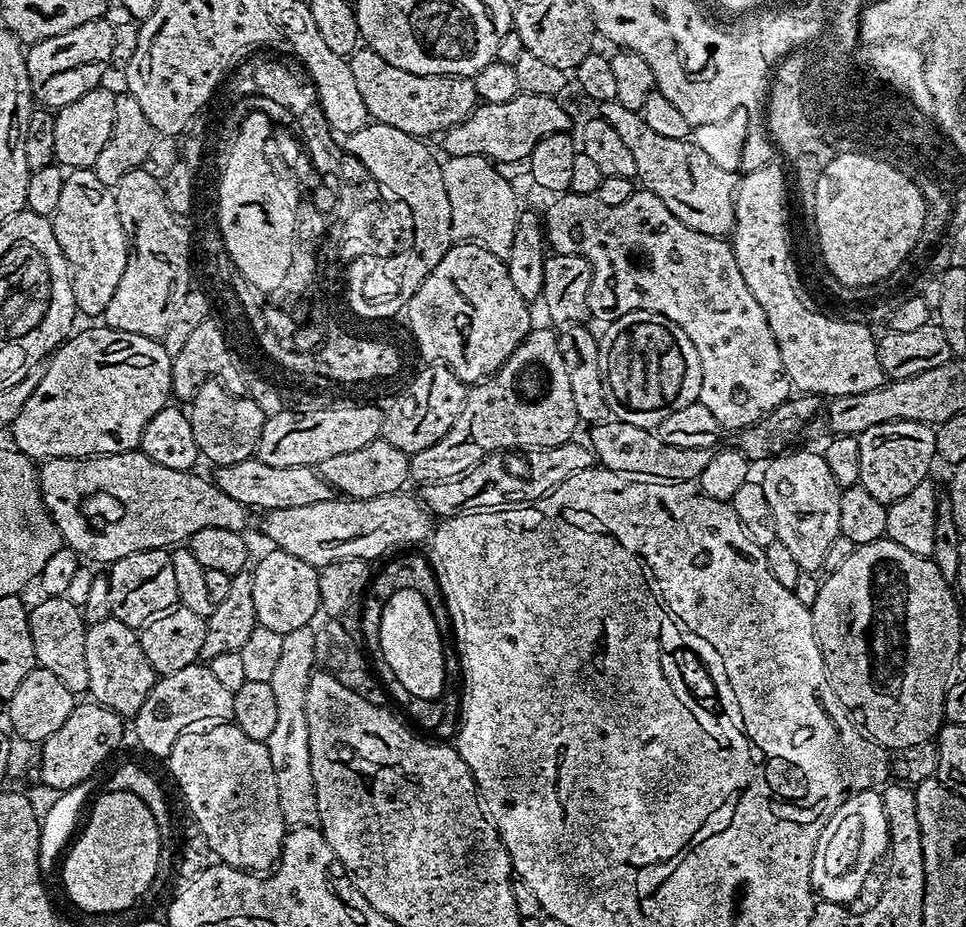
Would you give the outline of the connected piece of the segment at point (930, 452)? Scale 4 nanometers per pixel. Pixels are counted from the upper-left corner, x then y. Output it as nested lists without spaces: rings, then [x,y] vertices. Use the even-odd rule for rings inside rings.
[[[891,420],[880,424],[877,428],[868,428],[861,432],[860,441],[860,470],[858,473],[859,487],[870,490],[874,498],[884,505],[900,500],[914,486],[929,479],[928,471],[932,468],[932,459],[937,459],[936,428],[924,424],[921,420]]]

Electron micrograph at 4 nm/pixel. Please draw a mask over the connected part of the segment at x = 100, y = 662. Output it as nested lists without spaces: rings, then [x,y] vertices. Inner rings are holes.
[[[115,618],[100,620],[89,627],[84,633],[84,662],[83,671],[88,671],[88,688],[92,691],[91,699],[104,708],[118,713],[122,718],[132,718],[142,706],[147,696],[153,695],[152,688],[158,683],[156,671],[146,662],[146,654],[140,645],[137,629],[131,628],[131,623]]]

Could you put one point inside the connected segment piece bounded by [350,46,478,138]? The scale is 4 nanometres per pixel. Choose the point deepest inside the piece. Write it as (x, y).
(418, 105)

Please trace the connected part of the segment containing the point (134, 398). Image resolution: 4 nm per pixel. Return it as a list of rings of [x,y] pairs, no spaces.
[[[98,324],[92,328],[79,330],[67,337],[63,344],[56,352],[56,357],[52,361],[47,361],[46,370],[42,380],[38,386],[34,388],[32,394],[28,396],[28,400],[21,406],[21,410],[10,426],[10,433],[14,438],[17,448],[30,458],[49,459],[71,459],[77,464],[86,464],[96,462],[103,456],[112,456],[115,453],[133,451],[139,447],[139,440],[144,428],[147,426],[150,418],[158,412],[158,410],[167,407],[168,398],[172,392],[172,361],[171,351],[169,352],[156,340],[148,337],[147,333],[133,330],[130,328],[111,328],[105,324]]]

